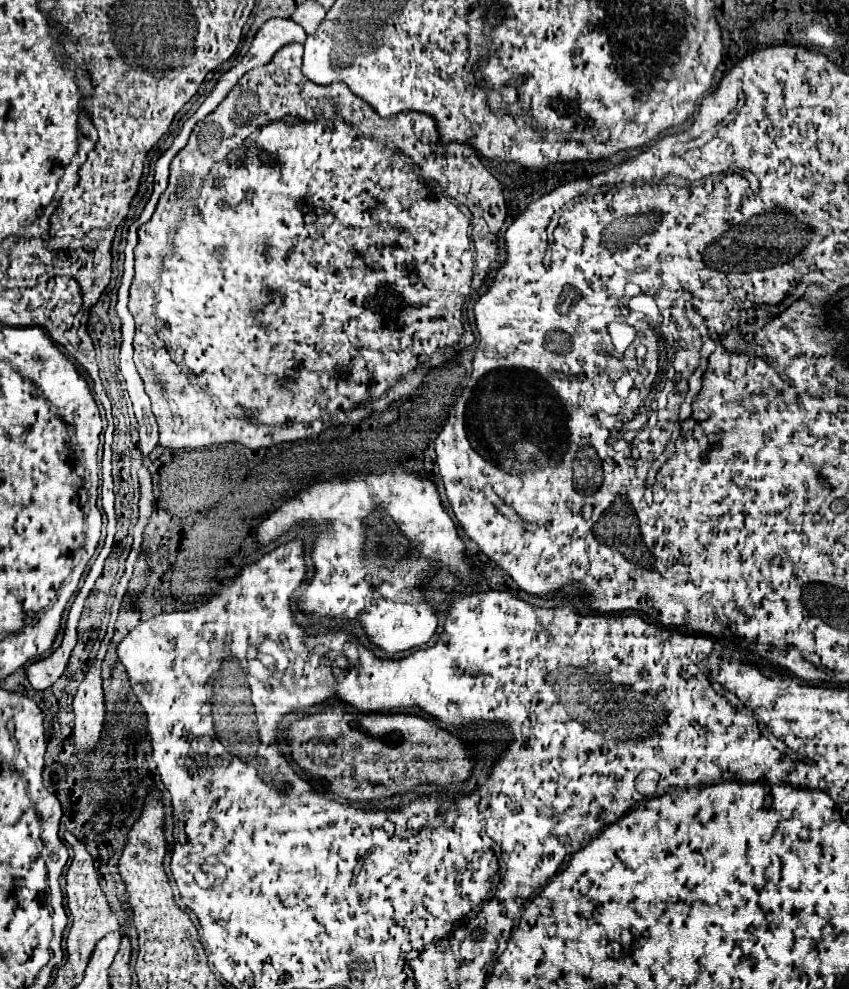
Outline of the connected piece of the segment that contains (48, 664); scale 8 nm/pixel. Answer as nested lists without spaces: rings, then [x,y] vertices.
[[[93,567],[89,571],[89,575],[85,577],[85,583],[83,583],[81,591],[77,593],[77,597],[75,597],[75,601],[69,609],[61,647],[57,651],[53,651],[49,657],[31,663],[29,669],[27,669],[27,677],[29,677],[29,683],[31,683],[33,689],[37,689],[37,691],[49,689],[63,675],[65,665],[69,661],[69,655],[71,655],[71,651],[77,643],[77,623],[79,623],[79,617],[81,617],[81,611],[83,611],[83,603],[85,603],[85,599],[89,597],[91,591],[93,591]]]

